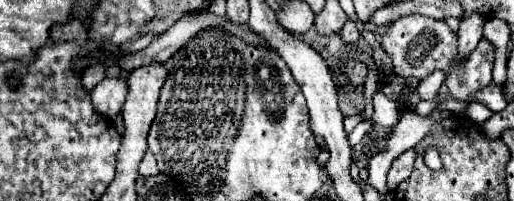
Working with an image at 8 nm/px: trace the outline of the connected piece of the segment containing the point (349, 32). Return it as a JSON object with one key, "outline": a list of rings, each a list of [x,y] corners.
{"outline":[[[347,21],[345,25],[343,25],[343,29],[341,29],[341,39],[343,39],[343,43],[345,45],[351,45],[351,47],[355,47],[357,43],[359,43],[359,31],[357,31],[357,25],[355,25],[355,21]]]}

